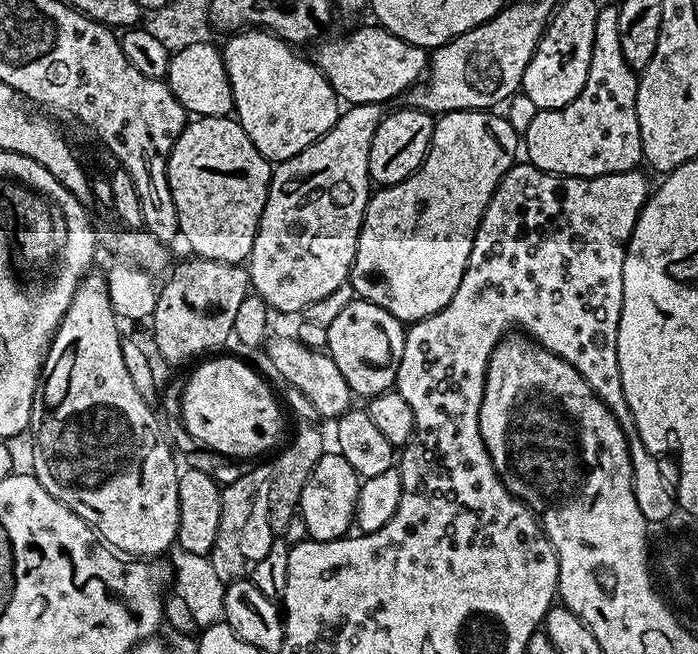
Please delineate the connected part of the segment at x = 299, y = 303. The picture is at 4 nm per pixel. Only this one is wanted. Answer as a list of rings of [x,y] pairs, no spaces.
[[[353,104],[345,107],[336,125],[322,138],[318,138],[318,142],[306,146],[302,154],[281,160],[275,165],[254,246],[246,261],[251,287],[255,295],[265,300],[269,309],[303,313],[314,302],[326,298],[326,294],[338,290],[338,286],[349,283],[358,234],[370,195],[370,142],[374,142],[374,130],[378,130],[385,115],[386,108],[382,104]]]

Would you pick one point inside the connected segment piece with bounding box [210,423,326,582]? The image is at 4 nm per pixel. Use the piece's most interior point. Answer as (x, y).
(266, 497)

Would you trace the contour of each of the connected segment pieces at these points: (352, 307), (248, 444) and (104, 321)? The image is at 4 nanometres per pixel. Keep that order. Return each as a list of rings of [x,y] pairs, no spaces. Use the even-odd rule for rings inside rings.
[[[360,297],[353,298],[328,324],[325,349],[332,361],[346,378],[353,395],[364,400],[395,387],[397,368],[405,349],[405,325],[384,307]]]
[[[232,356],[207,360],[200,362],[205,364],[195,365],[192,380],[185,382],[180,396],[180,416],[185,430],[201,440],[199,443],[205,449],[220,452],[227,458],[263,457],[271,453],[280,436],[280,408],[267,382],[250,365]]]
[[[100,270],[99,272],[96,271],[89,271],[88,275],[75,285],[68,301],[68,307],[59,317],[59,320],[61,319],[60,325],[57,326],[56,333],[53,331],[50,336],[42,375],[32,407],[32,423],[30,425],[32,468],[30,468],[30,472],[46,490],[46,494],[58,498],[58,502],[62,502],[62,506],[74,510],[74,514],[78,514],[78,518],[82,518],[91,528],[96,529],[101,540],[115,551],[127,554],[132,558],[160,558],[160,555],[168,547],[173,547],[176,544],[176,535],[180,525],[180,515],[178,514],[178,478],[180,472],[178,467],[176,468],[176,460],[172,457],[172,448],[168,445],[167,438],[160,436],[160,420],[156,417],[155,410],[152,409],[153,405],[146,398],[142,398],[142,394],[138,394],[137,388],[134,387],[134,381],[126,370],[126,362],[122,358],[122,346],[120,345],[122,339],[120,326],[122,324],[111,305],[105,273]]]

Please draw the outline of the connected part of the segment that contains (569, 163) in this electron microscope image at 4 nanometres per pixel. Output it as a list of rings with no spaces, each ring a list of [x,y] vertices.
[[[615,3],[599,9],[594,22],[594,50],[586,86],[564,108],[537,111],[534,122],[522,134],[527,163],[556,176],[605,176],[635,172],[644,159],[642,134],[638,130],[636,85],[638,73],[622,55],[618,42],[618,7]]]

